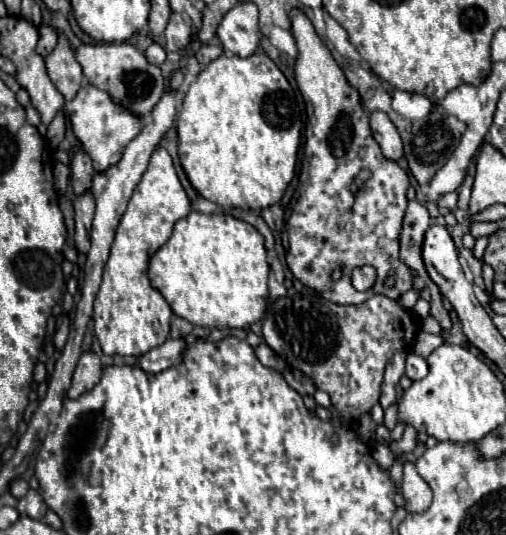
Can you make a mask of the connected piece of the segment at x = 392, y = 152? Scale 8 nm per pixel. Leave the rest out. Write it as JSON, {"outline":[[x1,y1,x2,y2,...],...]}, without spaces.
{"outline":[[374,111,372,119,370,119,370,125,372,125,374,139,382,147,384,157,392,159,392,161,398,161,404,155,404,149,402,149,402,139,400,139,394,123,390,121,390,117,382,111]]}

